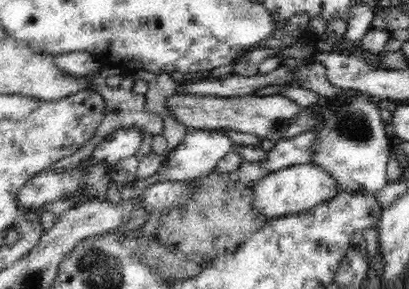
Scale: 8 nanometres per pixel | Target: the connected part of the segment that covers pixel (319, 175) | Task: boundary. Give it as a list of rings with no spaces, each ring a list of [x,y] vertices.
[[[297,164],[288,168],[281,168],[259,179],[254,187],[254,208],[258,208],[267,221],[305,209],[316,208],[340,194],[337,180],[329,174],[311,164]]]

